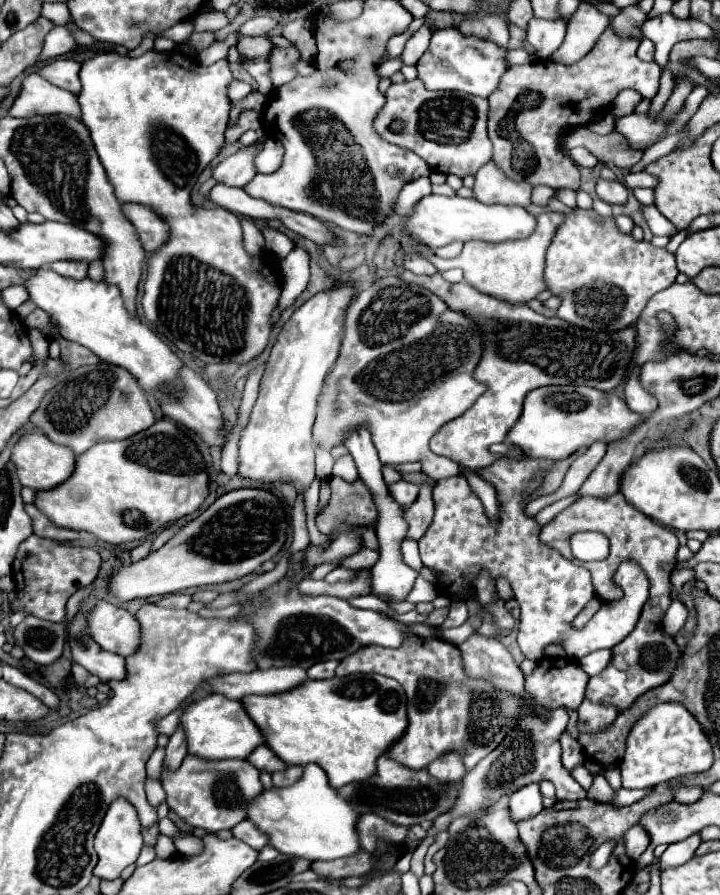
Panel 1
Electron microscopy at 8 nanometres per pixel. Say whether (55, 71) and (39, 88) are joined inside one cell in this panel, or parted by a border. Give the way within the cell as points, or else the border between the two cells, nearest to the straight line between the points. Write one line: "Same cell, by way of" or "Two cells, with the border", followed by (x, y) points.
Two cells, with the border (35, 71), (44, 80), (48, 80), (50, 84), (77, 95)

